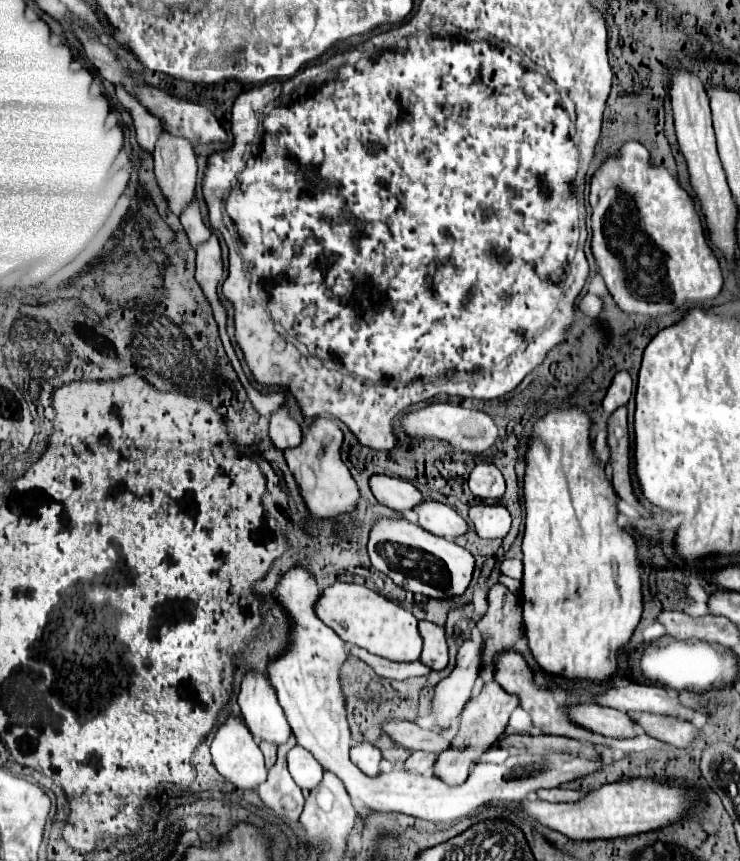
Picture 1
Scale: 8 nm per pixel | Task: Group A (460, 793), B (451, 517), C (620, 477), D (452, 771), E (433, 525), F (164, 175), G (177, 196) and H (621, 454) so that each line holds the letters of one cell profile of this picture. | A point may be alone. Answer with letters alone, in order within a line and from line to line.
A
B E
C H
D
F G

